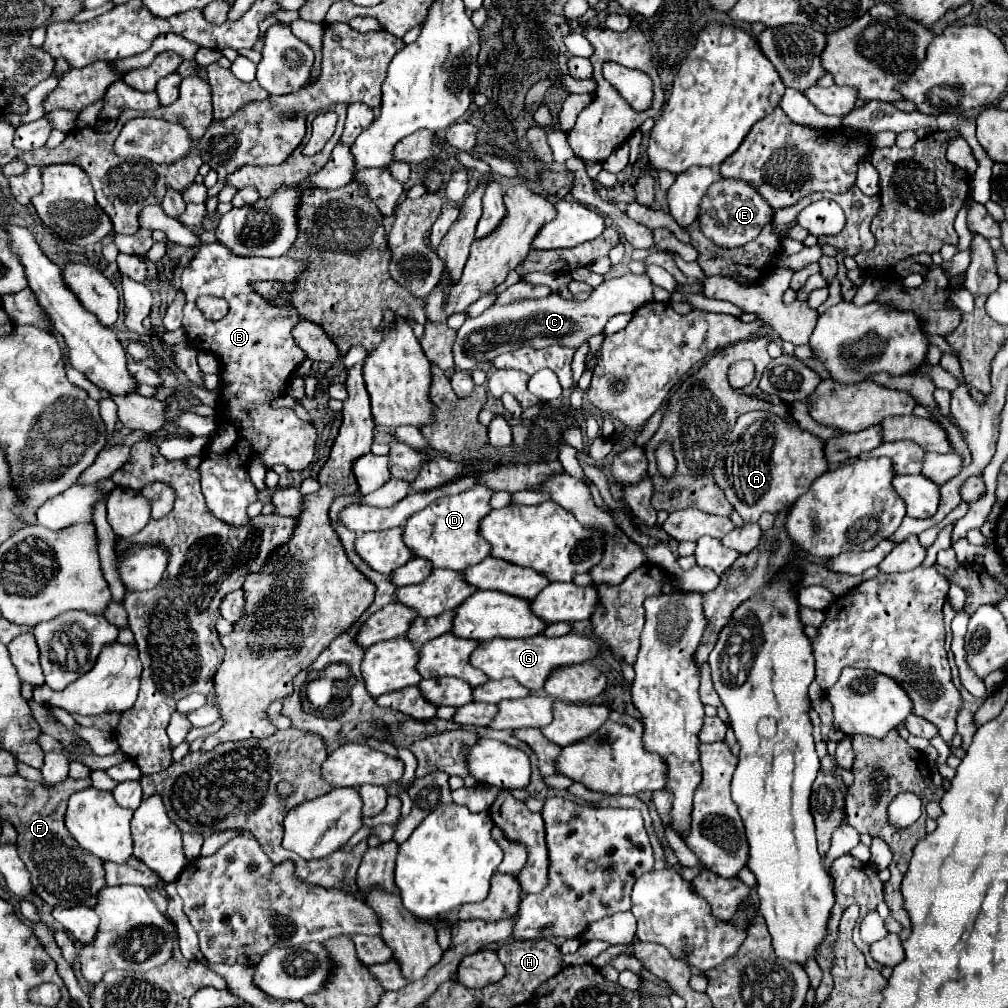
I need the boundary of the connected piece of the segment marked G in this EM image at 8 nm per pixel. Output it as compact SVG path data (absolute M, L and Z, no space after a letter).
M576 632L560 636L560 638L548 638L548 636L538 634L532 638L514 638L514 640L508 640L508 638L484 640L472 652L470 664L474 668L480 668L490 680L500 680L500 678L510 676L510 678L516 678L528 690L536 692L536 690L542 690L552 668L582 664L582 662L592 660L596 654L598 654L598 642L594 638L588 638Z

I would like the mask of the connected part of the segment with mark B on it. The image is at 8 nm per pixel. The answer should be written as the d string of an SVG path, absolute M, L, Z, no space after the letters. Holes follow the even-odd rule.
M198 242L198 252L182 272L182 290L186 294L184 306L184 332L188 344L196 350L212 352L222 362L222 384L216 406L218 428L210 434L204 448L200 476L202 488L214 516L228 524L246 524L248 504L256 502L256 486L250 480L248 464L252 456L260 456L270 470L272 464L286 464L290 470L302 472L314 462L316 428L296 416L292 408L270 408L270 402L286 396L294 370L308 358L296 346L292 336L294 326L300 322L290 294L296 290L296 278L308 268L306 260L298 258L242 258L228 256L222 244ZM260 280L274 280L282 284L280 296L266 300L250 284ZM200 294L214 294L230 304L228 316L220 322L208 322L196 308Z

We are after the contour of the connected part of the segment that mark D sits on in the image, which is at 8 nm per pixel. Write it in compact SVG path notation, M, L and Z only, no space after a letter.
M474 486L466 492L460 492L456 496L444 496L444 498L438 498L436 502L432 502L428 508L412 514L404 526L402 526L402 540L404 544L408 544L408 548L414 552L414 556L418 558L424 558L424 560L430 560L434 568L446 568L446 570L464 570L468 566L474 566L478 564L480 560L484 560L488 556L488 544L478 536L478 524L480 520L490 512L490 496L492 492L484 486Z

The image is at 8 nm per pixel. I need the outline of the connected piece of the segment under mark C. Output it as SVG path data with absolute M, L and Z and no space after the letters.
M624 274L620 278L606 280L584 300L564 300L558 294L546 296L544 300L518 300L516 304L508 304L504 308L490 306L478 318L466 318L462 328L458 330L458 338L454 344L454 362L456 368L472 372L474 368L494 360L504 352L518 350L522 346L532 348L548 348L548 346L566 346L578 350L588 338L602 334L606 322L624 312L634 312L640 306L652 302L652 280L648 274Z

